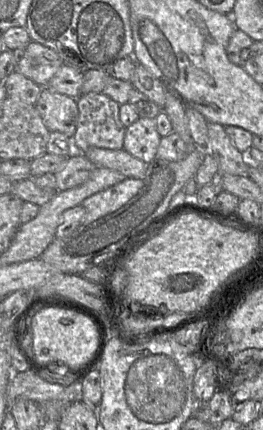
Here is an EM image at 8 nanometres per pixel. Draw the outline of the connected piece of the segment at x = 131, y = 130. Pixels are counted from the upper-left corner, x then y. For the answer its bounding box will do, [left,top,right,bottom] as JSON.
[123,118,161,164]

